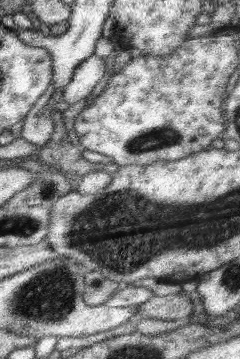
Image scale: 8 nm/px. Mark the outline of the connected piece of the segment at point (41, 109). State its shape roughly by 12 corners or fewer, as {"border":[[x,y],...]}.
{"border":[[53,78],[23,119],[22,138],[42,147],[54,133],[46,103]]}

